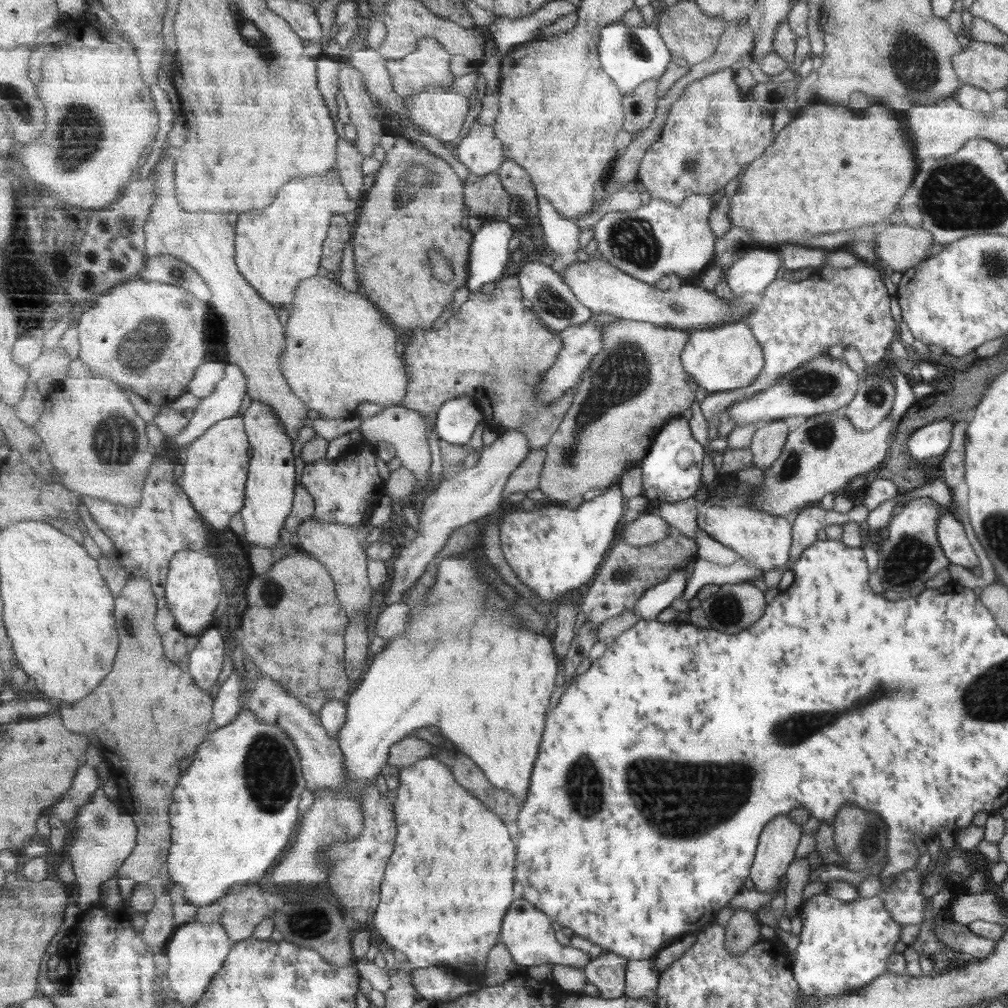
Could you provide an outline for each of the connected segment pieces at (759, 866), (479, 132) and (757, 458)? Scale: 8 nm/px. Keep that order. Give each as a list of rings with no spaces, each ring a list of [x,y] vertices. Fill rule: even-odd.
[[[785,814],[772,818],[761,829],[750,879],[757,892],[773,892],[794,858],[801,827]]]
[[[473,118],[468,135],[457,145],[454,153],[470,172],[479,176],[497,173],[506,159],[502,139],[493,126]]]
[[[781,419],[759,424],[749,444],[754,467],[762,471],[769,469],[769,466],[781,455],[787,434],[788,428]]]

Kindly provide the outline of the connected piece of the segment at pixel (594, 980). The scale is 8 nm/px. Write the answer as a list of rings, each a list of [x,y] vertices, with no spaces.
[[[602,951],[583,969],[588,983],[593,984],[600,996],[608,1001],[626,998],[627,958],[617,953]]]

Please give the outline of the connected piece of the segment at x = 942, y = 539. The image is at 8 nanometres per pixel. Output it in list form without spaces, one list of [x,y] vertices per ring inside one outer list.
[[[942,510],[936,522],[935,532],[941,550],[950,564],[969,570],[978,566],[978,559],[957,517]]]

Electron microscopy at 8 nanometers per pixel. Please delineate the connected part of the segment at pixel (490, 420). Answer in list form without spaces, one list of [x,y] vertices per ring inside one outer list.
[[[510,275],[497,281],[492,294],[470,292],[468,299],[460,306],[456,315],[440,329],[414,328],[413,335],[404,352],[408,376],[408,391],[403,405],[418,410],[425,416],[435,415],[448,400],[470,396],[481,407],[486,426],[504,430],[517,430],[527,436],[531,450],[543,449],[551,436],[557,433],[567,410],[572,407],[577,394],[574,387],[558,401],[544,404],[538,398],[538,386],[546,372],[558,361],[563,350],[562,338],[548,327],[538,314],[523,304],[524,294],[518,275]]]

